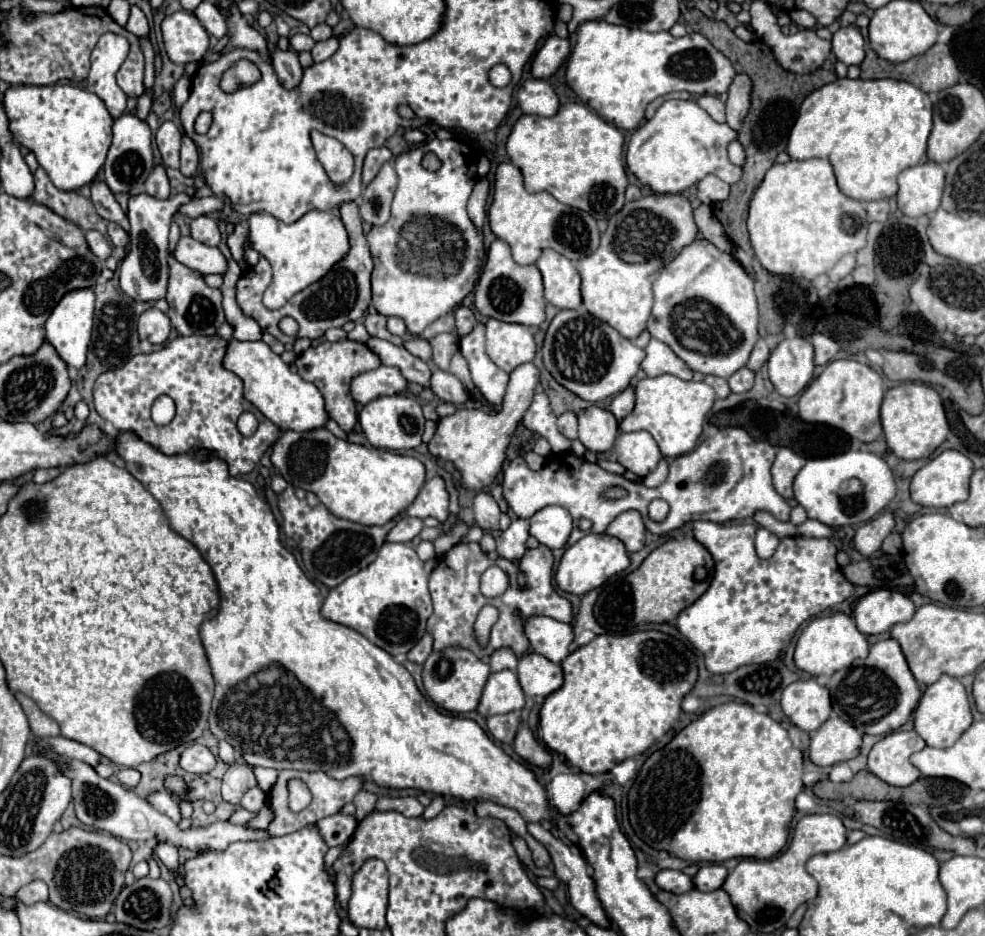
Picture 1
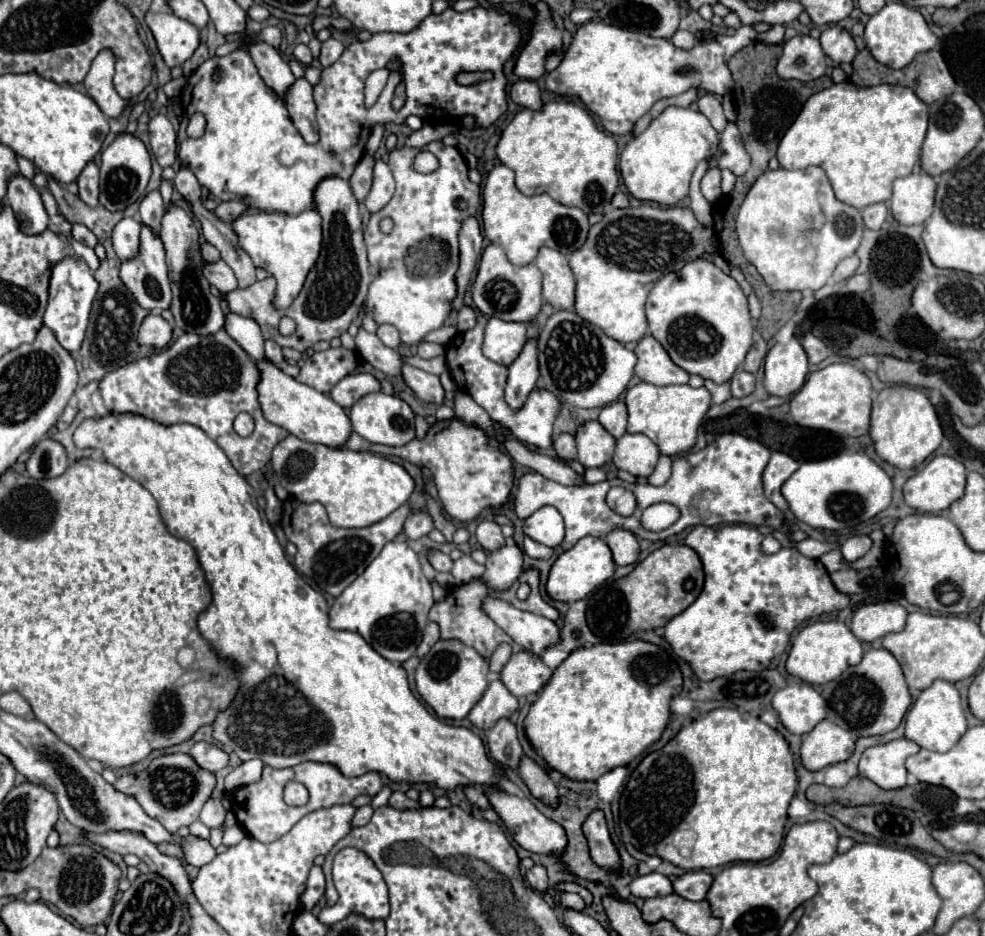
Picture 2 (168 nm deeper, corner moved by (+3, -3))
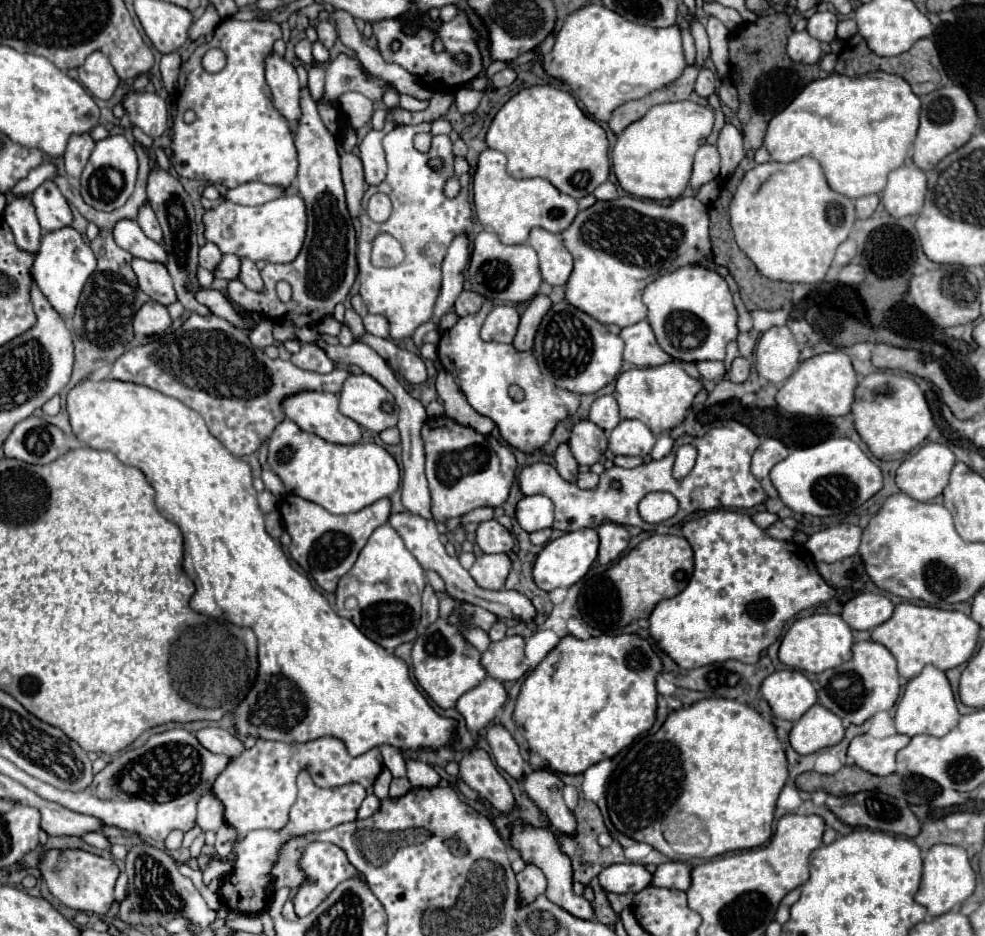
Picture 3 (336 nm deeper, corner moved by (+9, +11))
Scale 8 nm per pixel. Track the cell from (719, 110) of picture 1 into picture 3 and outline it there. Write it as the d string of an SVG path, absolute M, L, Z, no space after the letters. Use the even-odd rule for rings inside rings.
M703 68L701 74L697 76L697 82L695 82L695 92L701 96L701 98L709 98L717 88L717 76L713 70L707 70Z

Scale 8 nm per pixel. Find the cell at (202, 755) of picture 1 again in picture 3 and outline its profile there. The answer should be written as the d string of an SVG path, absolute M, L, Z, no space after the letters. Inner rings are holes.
M201 728L195 732L195 738L209 752L225 754L229 758L235 758L245 750L243 742L237 736L233 736L229 730L223 730L223 728Z

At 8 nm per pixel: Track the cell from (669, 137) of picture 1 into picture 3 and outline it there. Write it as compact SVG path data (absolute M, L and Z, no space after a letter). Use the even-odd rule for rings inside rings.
M691 100L653 106L643 118L629 124L617 136L617 142L611 150L613 172L615 172L621 188L637 198L649 198L649 200L679 198L683 194L683 190L687 188L687 182L691 176L691 166L693 166L693 156L695 156L697 148L705 142L705 132L711 132L711 130L713 130L713 110L709 106L701 106Z

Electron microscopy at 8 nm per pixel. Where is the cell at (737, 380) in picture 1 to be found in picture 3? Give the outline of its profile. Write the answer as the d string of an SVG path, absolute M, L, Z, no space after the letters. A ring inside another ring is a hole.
M737 356L733 360L733 366L731 366L727 378L731 382L745 382L749 378L749 372L751 372L751 362L747 358L743 358L743 356Z

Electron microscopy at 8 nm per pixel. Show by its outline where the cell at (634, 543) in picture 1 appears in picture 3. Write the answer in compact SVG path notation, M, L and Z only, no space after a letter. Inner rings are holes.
M605 522L601 524L599 532L599 564L609 564L615 558L619 558L627 544L629 544L629 532L625 526L615 524L615 522Z

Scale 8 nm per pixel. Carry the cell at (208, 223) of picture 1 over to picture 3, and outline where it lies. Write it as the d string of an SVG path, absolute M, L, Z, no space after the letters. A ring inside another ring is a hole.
M205 242L205 244L201 246L201 250L199 250L199 266L207 268L207 270L213 270L213 268L217 266L219 258L221 258L221 250L219 250L217 244Z

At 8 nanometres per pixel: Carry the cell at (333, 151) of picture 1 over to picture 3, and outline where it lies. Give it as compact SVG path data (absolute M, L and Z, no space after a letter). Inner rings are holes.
M301 88L301 118L295 124L293 136L299 152L299 174L297 174L297 192L307 204L307 238L299 252L299 256L291 264L267 264L261 270L263 290L249 290L239 278L231 280L229 300L237 306L257 312L269 320L283 318L295 328L317 326L319 320L327 314L333 316L333 310L339 302L345 302L349 290L357 278L357 238L351 214L345 202L345 188L339 170L339 152L337 140L325 128L319 118L317 104L313 102L309 88ZM277 282L289 282L293 288L293 296L287 304L277 298L275 286Z

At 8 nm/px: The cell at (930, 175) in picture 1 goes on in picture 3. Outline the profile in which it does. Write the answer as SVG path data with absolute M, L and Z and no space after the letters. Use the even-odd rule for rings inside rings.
M907 164L889 174L881 202L891 216L903 218L917 214L921 210L925 192L927 192L925 172L917 166Z

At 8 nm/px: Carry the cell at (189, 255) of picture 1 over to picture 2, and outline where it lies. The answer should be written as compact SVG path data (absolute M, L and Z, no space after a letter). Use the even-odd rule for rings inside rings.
M219 260L215 264L205 264L203 274L211 286L219 288L221 294L229 294L231 290L237 288L237 278L235 278L233 270L223 260Z

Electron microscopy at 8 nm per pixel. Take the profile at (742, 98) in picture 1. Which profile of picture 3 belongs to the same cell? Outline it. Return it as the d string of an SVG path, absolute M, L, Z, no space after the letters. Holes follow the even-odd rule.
M725 122L723 130L719 132L719 138L717 138L715 146L717 146L719 154L721 154L721 176L725 178L725 176L733 174L733 170L737 168L737 164L745 156L743 154L741 132L731 122Z

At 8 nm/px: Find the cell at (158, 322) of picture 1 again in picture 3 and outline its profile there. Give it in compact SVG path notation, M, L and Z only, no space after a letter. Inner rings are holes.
M147 302L139 308L139 312L135 314L133 320L133 328L135 334L139 336L153 336L153 334L161 334L171 326L171 318L169 312L163 304L159 302Z

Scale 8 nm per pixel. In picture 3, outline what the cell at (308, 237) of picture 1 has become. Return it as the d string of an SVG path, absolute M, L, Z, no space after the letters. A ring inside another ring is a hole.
M285 194L277 200L259 204L259 206L241 206L225 200L215 210L207 210L203 214L205 222L205 238L215 242L221 252L245 256L245 258L259 258L273 264L289 264L297 258L307 228L307 214L305 202L297 194Z

